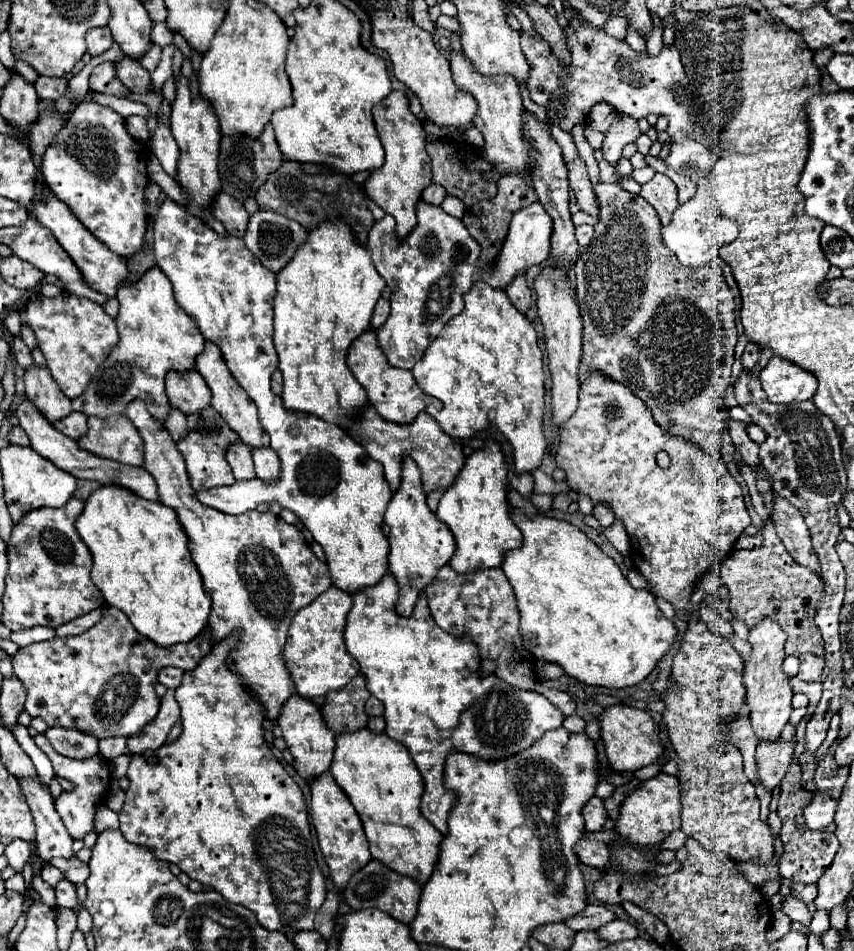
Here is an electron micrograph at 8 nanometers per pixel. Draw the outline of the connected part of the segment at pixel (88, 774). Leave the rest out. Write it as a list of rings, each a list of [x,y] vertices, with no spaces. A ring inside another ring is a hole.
[[[37,735],[35,737],[35,743],[51,759],[55,773],[59,777],[65,777],[67,781],[73,783],[73,789],[71,791],[63,791],[61,797],[55,801],[55,809],[57,809],[59,817],[63,819],[69,835],[73,839],[83,839],[87,833],[95,831],[95,809],[103,803],[103,799],[109,793],[109,783],[111,783],[111,767],[109,767],[109,761],[103,759],[101,755],[93,755],[89,759],[69,759],[69,757],[63,757],[63,755],[59,755],[51,747],[51,743],[47,741],[45,735]]]

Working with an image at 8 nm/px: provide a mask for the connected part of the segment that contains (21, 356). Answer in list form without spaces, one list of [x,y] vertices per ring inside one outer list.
[[[15,337],[13,341],[13,351],[15,351],[15,361],[21,369],[27,369],[33,365],[33,357],[31,357],[31,351],[27,349],[27,345],[23,343],[21,337]]]

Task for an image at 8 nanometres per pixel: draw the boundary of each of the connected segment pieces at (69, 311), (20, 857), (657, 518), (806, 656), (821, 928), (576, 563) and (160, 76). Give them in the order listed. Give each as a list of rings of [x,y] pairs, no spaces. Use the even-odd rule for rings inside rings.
[[[59,293],[53,299],[41,297],[39,301],[27,303],[19,314],[21,323],[33,329],[55,383],[69,399],[81,395],[95,369],[107,359],[111,347],[119,341],[115,321],[103,311],[103,307],[71,293]]]
[[[13,841],[13,843],[5,849],[5,857],[7,857],[7,861],[9,861],[9,865],[13,867],[15,873],[21,873],[21,871],[23,871],[29,855],[31,855],[29,845],[23,843],[23,841]]]
[[[591,375],[579,391],[579,407],[571,419],[561,425],[561,443],[555,455],[557,465],[565,469],[569,485],[589,495],[595,503],[605,501],[613,507],[615,517],[623,521],[631,539],[631,555],[637,569],[649,581],[653,595],[669,601],[677,611],[691,613],[689,597],[699,581],[711,567],[719,565],[733,549],[737,537],[751,525],[751,517],[745,509],[743,491],[739,483],[729,475],[723,461],[715,461],[703,455],[695,445],[667,435],[643,407],[643,401],[629,389],[609,379]],[[667,451],[671,457],[669,469],[661,469],[655,463],[655,455]]]
[[[803,653],[799,657],[801,665],[799,665],[799,679],[805,679],[805,681],[815,681],[821,677],[821,671],[825,667],[825,661],[823,657],[817,657],[817,655],[811,655],[811,653]]]
[[[815,911],[815,913],[813,913],[811,927],[809,927],[811,933],[821,935],[821,933],[825,933],[829,927],[831,927],[831,925],[829,925],[829,911]]]
[[[519,509],[511,511],[511,519],[521,529],[525,541],[523,547],[505,555],[501,569],[513,587],[521,613],[519,633],[523,647],[533,653],[533,657],[559,665],[567,677],[585,685],[623,689],[645,681],[677,637],[673,621],[665,619],[655,597],[645,589],[631,587],[619,565],[577,527],[551,517],[525,519]]]
[[[173,44],[163,48],[161,60],[154,72],[150,74],[154,93],[161,93],[163,84],[172,76],[172,56],[176,50]]]

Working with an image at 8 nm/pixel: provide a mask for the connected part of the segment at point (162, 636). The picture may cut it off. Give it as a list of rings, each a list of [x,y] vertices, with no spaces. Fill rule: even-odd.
[[[99,487],[85,501],[85,509],[75,527],[93,555],[91,581],[99,587],[109,605],[121,609],[129,617],[137,633],[151,639],[159,647],[171,647],[175,643],[195,639],[205,629],[211,599],[205,593],[203,579],[187,549],[187,535],[183,533],[173,509],[163,503],[139,499],[137,495],[123,491],[123,487]]]

